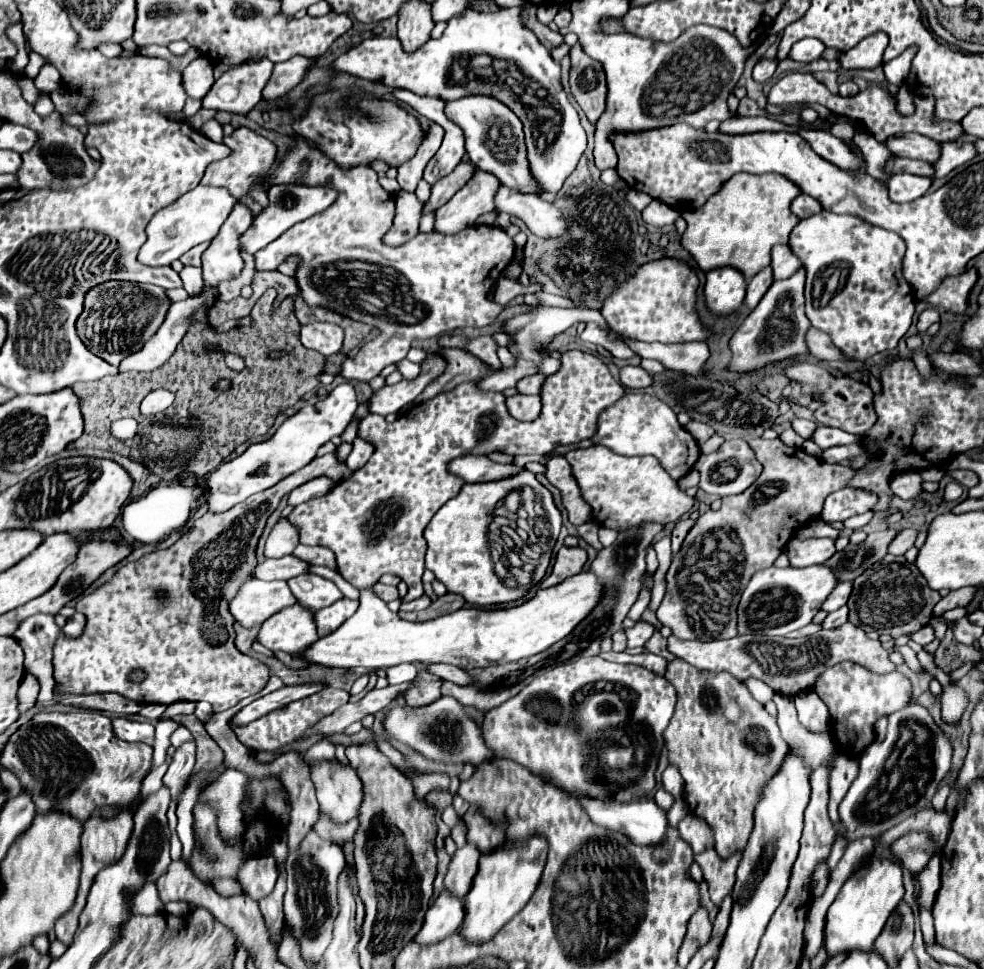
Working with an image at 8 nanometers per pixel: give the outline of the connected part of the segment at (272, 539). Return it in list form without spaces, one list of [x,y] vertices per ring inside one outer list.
[[[281,518],[277,526],[271,530],[267,544],[265,544],[265,558],[283,558],[295,550],[299,544],[299,536],[295,534],[295,526]]]

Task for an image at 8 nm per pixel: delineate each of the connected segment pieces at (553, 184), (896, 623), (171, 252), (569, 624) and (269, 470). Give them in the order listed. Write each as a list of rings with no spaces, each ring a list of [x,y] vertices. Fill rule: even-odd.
[[[505,8],[501,12],[491,12],[491,14],[475,12],[475,14],[467,14],[467,18],[453,18],[447,24],[447,30],[443,32],[443,36],[439,40],[429,40],[421,48],[417,48],[415,52],[405,52],[399,40],[381,38],[381,36],[379,38],[369,38],[369,40],[363,40],[359,46],[351,48],[349,52],[341,54],[333,62],[333,68],[341,70],[341,72],[347,72],[347,74],[353,74],[357,78],[369,80],[369,82],[385,84],[389,88],[405,88],[405,90],[415,92],[417,96],[437,96],[437,98],[443,98],[443,100],[459,100],[459,98],[465,98],[465,96],[485,94],[485,96],[497,98],[499,102],[509,106],[517,114],[517,118],[523,122],[523,132],[525,132],[525,144],[527,150],[529,150],[531,172],[535,174],[535,178],[539,178],[539,184],[547,192],[556,193],[562,188],[563,182],[575,170],[583,150],[587,148],[587,136],[585,136],[585,130],[583,130],[583,126],[579,122],[577,110],[571,106],[571,102],[567,100],[567,94],[563,92],[563,86],[561,86],[561,66],[559,66],[559,62],[555,62],[551,58],[549,50],[535,38],[535,34],[531,34],[531,30],[527,30],[519,22],[519,12],[515,8]],[[469,54],[491,54],[493,58],[501,58],[501,60],[517,64],[525,76],[529,76],[529,78],[539,82],[539,90],[533,92],[533,94],[523,94],[523,96],[527,96],[527,102],[519,104],[515,94],[509,88],[495,88],[489,82],[477,82],[475,84],[475,80],[471,80],[471,84],[469,84],[471,88],[451,88],[451,72],[449,72],[451,70],[451,62],[461,58],[461,56],[469,56]]]
[[[887,554],[883,562],[871,566],[853,582],[853,592],[847,602],[849,622],[863,626],[865,630],[877,630],[879,634],[889,634],[893,638],[903,634],[913,634],[927,626],[933,616],[933,606],[941,596],[927,586],[927,580],[919,574],[917,566],[907,562],[905,556]]]
[[[201,184],[195,186],[193,190],[189,190],[179,200],[175,200],[153,216],[147,226],[147,242],[139,252],[139,262],[145,266],[171,266],[193,246],[213,240],[237,202],[239,200],[231,196],[225,188],[207,188]]]
[[[583,570],[571,578],[565,578],[557,586],[539,590],[529,602],[515,608],[481,610],[467,606],[455,614],[445,614],[443,618],[415,624],[401,620],[399,614],[393,614],[371,587],[360,591],[359,610],[347,622],[343,622],[329,636],[319,638],[297,656],[317,666],[363,666],[367,670],[391,668],[403,662],[445,662],[463,670],[517,662],[547,650],[571,634],[575,626],[601,602],[603,590],[605,588],[599,576],[591,570]]]
[[[343,382],[337,388],[333,388],[327,394],[327,398],[319,400],[317,404],[303,406],[297,414],[289,416],[269,440],[251,444],[241,456],[233,458],[229,462],[223,462],[215,472],[211,472],[207,476],[207,482],[209,482],[207,500],[209,500],[211,512],[225,512],[225,510],[233,508],[235,504],[245,502],[251,494],[263,492],[263,490],[275,486],[285,476],[307,466],[317,456],[317,450],[325,442],[329,442],[333,436],[343,434],[343,430],[351,422],[355,410],[357,410],[355,390],[349,382]]]

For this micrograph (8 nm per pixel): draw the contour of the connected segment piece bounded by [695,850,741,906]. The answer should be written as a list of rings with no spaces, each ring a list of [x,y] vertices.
[[[705,850],[695,854],[695,862],[701,866],[703,880],[709,885],[709,894],[715,905],[720,905],[725,896],[731,894],[731,886],[735,884],[735,870],[741,854],[727,858],[727,862],[719,862],[713,850]]]

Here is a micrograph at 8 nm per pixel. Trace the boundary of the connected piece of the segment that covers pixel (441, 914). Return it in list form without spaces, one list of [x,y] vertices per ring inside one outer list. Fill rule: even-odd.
[[[443,890],[433,906],[427,910],[423,928],[415,936],[417,942],[439,942],[453,934],[463,924],[465,904],[461,898],[455,898],[449,890]]]

